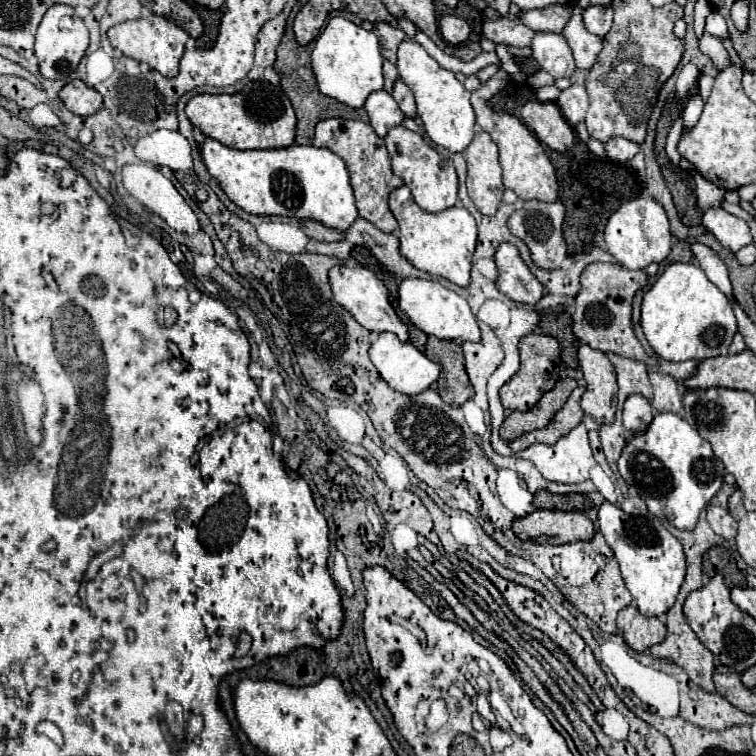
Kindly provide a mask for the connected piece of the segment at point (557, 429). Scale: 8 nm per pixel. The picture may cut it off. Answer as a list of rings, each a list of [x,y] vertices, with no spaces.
[[[578,385],[570,397],[566,399],[566,403],[562,405],[562,409],[554,415],[554,419],[544,427],[544,429],[536,429],[530,433],[524,433],[522,437],[510,441],[510,449],[512,451],[522,451],[534,443],[546,443],[552,445],[554,441],[558,441],[558,437],[562,437],[562,433],[568,433],[570,429],[574,429],[574,425],[578,425],[582,421],[584,411],[580,409],[580,397],[584,393],[584,385]]]

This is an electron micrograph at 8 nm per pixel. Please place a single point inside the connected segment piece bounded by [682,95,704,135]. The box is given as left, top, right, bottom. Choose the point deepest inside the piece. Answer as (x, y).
(692, 112)

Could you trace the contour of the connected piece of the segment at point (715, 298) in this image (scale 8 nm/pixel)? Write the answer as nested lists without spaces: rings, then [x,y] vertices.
[[[672,263],[642,299],[642,331],[654,353],[670,363],[726,355],[736,333],[736,317],[726,295],[694,263]]]

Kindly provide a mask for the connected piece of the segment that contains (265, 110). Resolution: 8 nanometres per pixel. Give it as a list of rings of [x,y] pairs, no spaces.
[[[252,81],[234,95],[196,95],[186,103],[186,115],[206,137],[232,149],[278,149],[294,143],[294,109],[282,89],[268,81]]]

